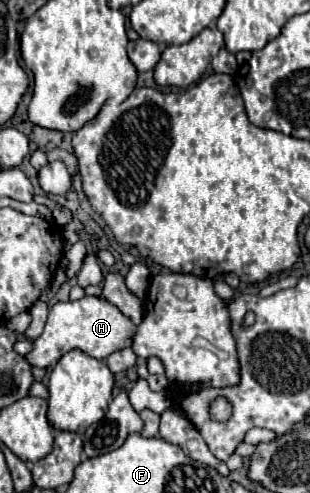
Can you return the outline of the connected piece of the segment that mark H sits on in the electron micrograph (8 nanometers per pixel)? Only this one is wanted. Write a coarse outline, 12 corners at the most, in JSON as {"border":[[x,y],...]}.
{"border":[[103,297],[51,305],[25,355],[55,365],[79,349],[105,359],[137,327]]}

